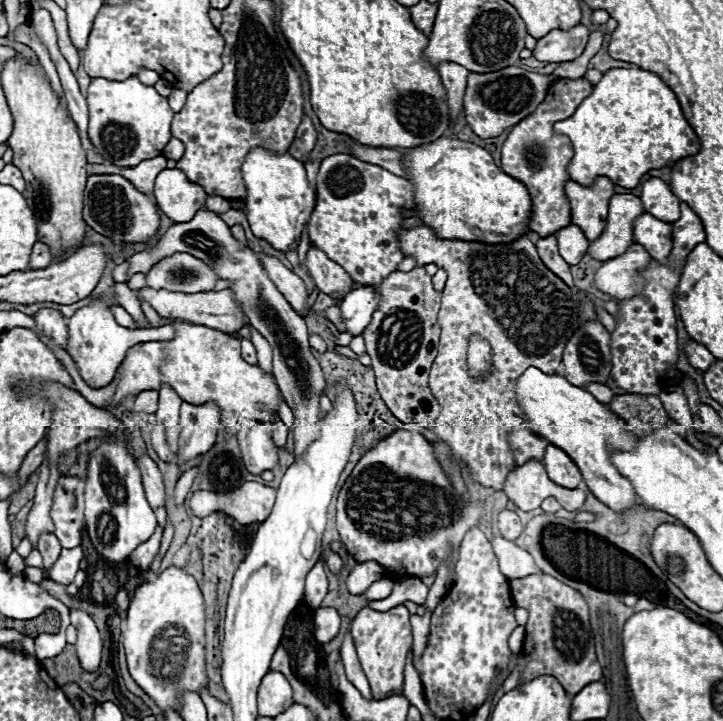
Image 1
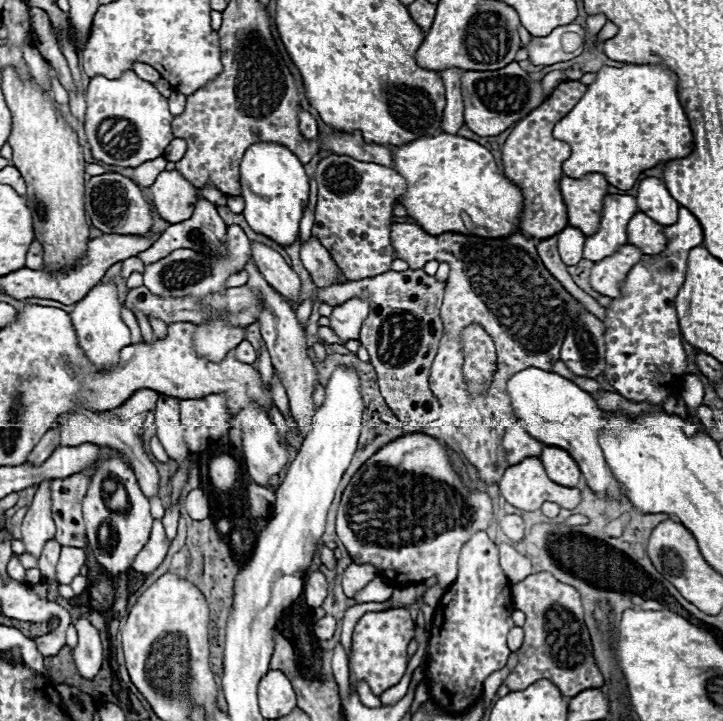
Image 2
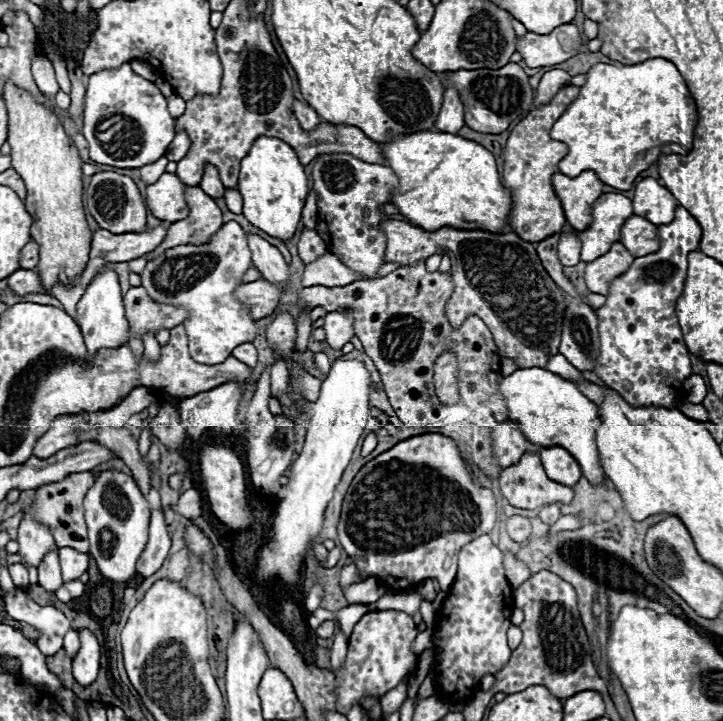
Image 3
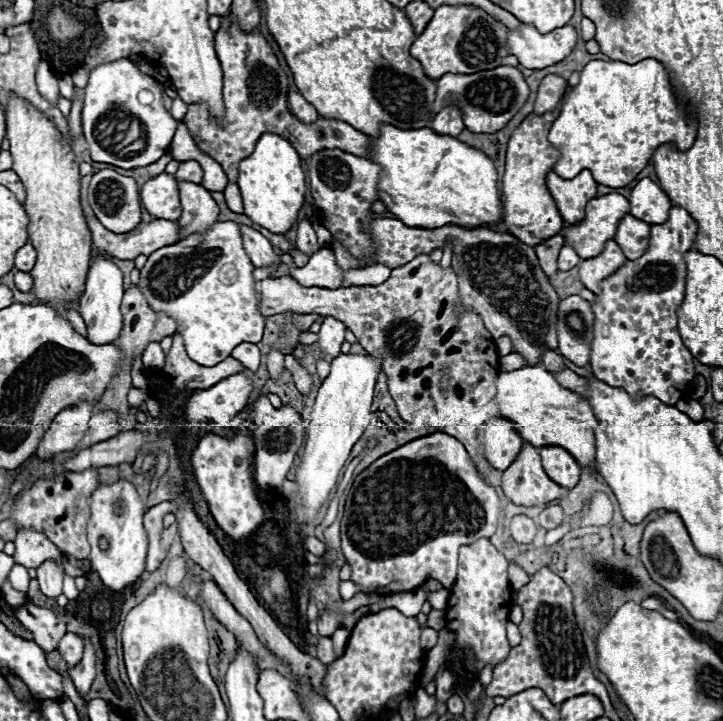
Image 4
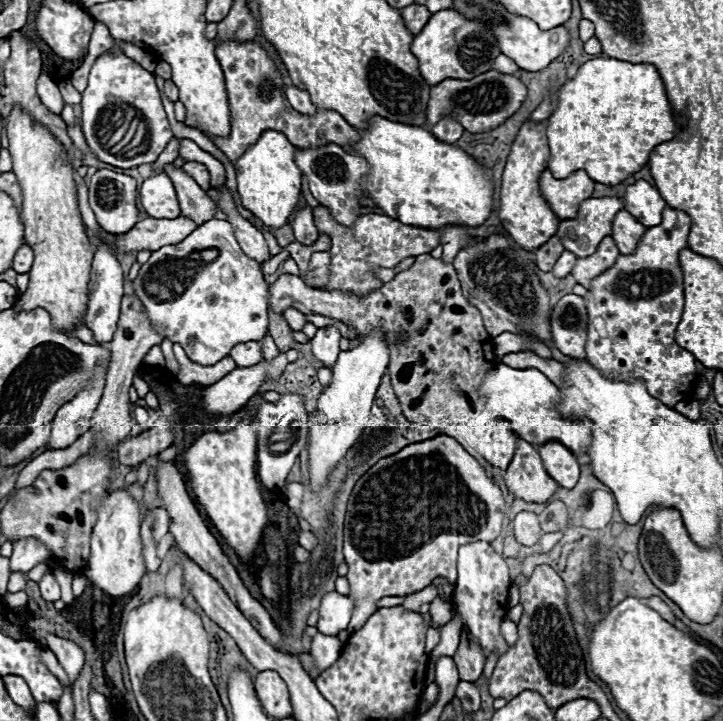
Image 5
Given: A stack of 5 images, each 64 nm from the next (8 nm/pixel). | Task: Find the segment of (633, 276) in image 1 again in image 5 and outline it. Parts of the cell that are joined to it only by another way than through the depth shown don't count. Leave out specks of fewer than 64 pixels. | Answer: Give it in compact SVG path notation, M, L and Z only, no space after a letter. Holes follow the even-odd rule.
M606 236L594 254L590 254L586 258L576 258L572 276L578 284L588 288L590 280L594 276L600 276L604 270L608 270L608 266L612 266L612 262L616 262L618 256L620 256L620 252L618 252L614 240L610 236Z

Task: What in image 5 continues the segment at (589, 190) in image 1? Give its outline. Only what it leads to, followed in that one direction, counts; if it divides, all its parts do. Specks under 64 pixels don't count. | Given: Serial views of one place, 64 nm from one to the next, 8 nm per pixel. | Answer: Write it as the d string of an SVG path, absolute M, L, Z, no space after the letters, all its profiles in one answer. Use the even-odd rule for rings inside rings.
M544 170L540 174L540 192L558 218L572 218L576 214L576 202L592 196L594 180L584 170L576 170L568 178L554 178Z

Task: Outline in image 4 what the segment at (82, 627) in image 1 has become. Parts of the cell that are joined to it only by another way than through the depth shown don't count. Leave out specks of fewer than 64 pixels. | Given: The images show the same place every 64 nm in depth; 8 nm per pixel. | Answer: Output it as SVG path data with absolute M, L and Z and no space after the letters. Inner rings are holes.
M86 642L82 662L70 670L70 678L74 680L74 686L76 686L76 692L80 694L80 698L84 698L86 692L90 690L94 676L96 676L96 654L94 654L94 646L90 642Z

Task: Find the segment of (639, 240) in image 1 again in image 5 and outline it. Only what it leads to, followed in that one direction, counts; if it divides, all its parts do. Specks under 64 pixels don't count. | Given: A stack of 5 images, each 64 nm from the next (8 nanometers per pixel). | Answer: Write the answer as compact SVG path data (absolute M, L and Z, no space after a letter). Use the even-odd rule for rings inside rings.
M620 210L612 220L612 238L620 250L620 254L634 254L640 234L644 234L644 226L636 222L626 210Z

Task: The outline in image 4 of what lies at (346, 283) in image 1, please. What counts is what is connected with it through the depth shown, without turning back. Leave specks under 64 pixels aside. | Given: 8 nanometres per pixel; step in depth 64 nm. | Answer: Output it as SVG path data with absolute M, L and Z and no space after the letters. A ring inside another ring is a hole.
M302 218L296 224L296 246L298 246L298 250L302 250L304 254L310 254L310 256L320 250L318 242L316 242L316 232L308 218Z

